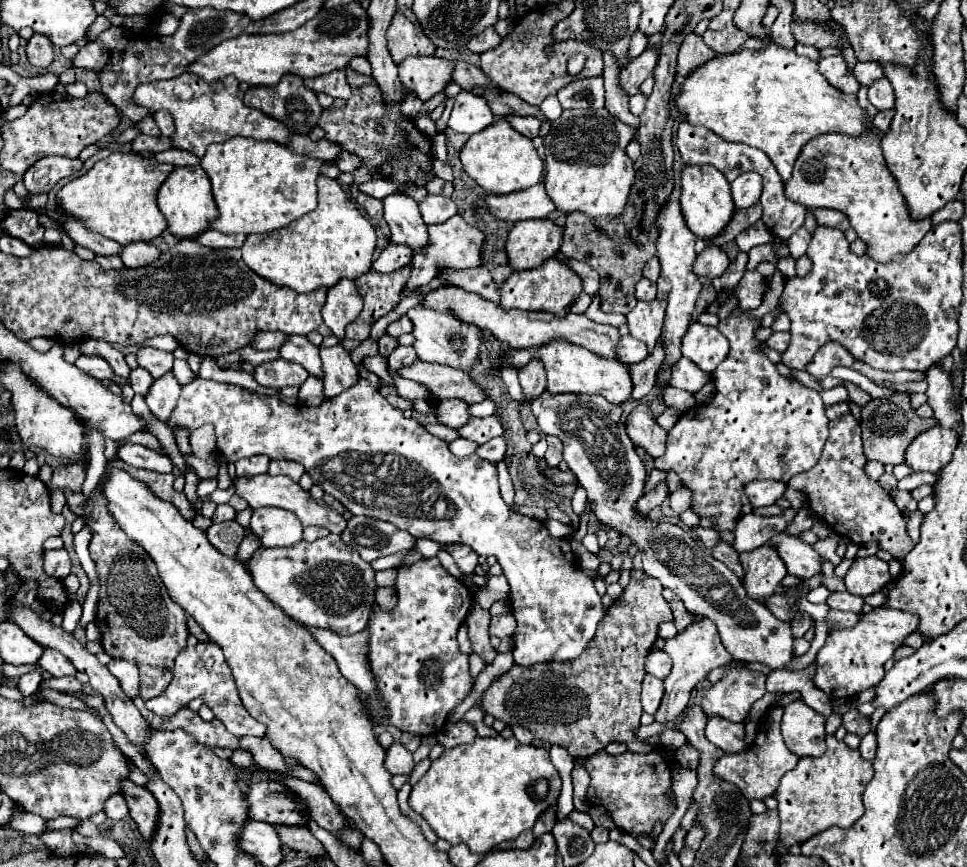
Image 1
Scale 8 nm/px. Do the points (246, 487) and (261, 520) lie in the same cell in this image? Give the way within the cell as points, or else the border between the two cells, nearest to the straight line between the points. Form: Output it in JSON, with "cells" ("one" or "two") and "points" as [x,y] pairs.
{"cells":"two","points":[[253,509],[275,507],[283,510],[289,510],[289,512],[295,514],[295,516],[299,519],[299,522],[301,522],[301,524],[304,527]]}

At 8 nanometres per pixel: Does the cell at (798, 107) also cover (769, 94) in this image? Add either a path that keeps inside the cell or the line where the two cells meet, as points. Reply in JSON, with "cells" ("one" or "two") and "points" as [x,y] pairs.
{"cells":"one","points":[[784,100]]}

